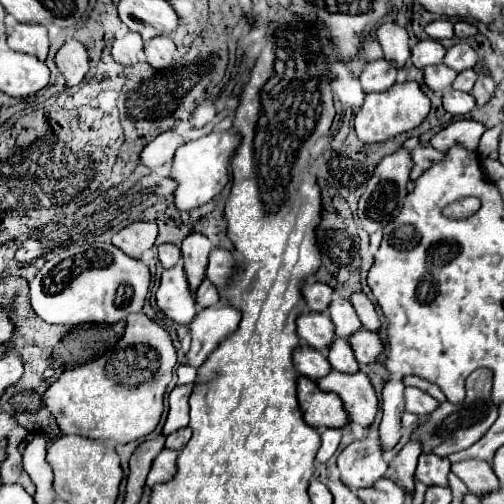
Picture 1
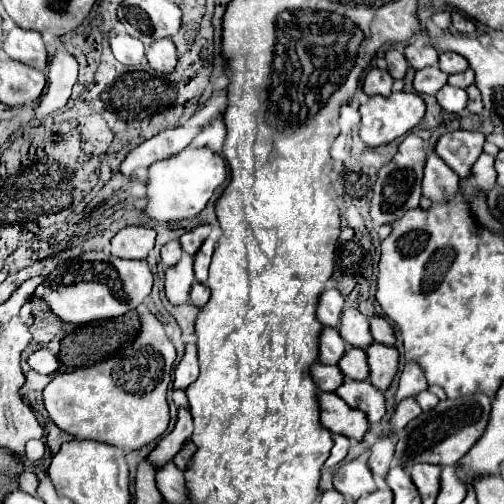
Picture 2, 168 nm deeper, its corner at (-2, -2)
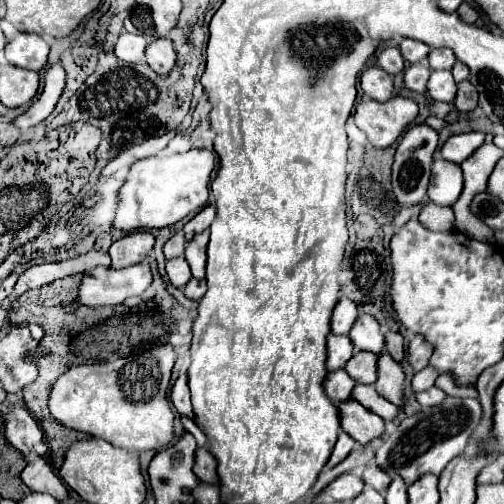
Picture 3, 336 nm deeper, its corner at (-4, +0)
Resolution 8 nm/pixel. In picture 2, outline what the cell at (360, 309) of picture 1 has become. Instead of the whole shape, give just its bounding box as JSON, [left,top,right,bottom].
[368,315,394,345]

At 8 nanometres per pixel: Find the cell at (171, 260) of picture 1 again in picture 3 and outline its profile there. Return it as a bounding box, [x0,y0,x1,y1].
[164,231,186,259]

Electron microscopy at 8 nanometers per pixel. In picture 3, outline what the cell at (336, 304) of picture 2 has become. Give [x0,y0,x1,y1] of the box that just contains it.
[332,297,358,335]

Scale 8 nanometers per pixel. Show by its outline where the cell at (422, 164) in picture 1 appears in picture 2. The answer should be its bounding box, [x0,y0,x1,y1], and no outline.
[422,147,460,201]

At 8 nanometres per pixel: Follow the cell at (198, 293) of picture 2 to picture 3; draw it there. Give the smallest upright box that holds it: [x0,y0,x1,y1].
[184,279,206,301]

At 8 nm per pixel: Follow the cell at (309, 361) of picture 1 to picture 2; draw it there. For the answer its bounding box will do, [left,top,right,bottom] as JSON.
[310,363,344,391]

